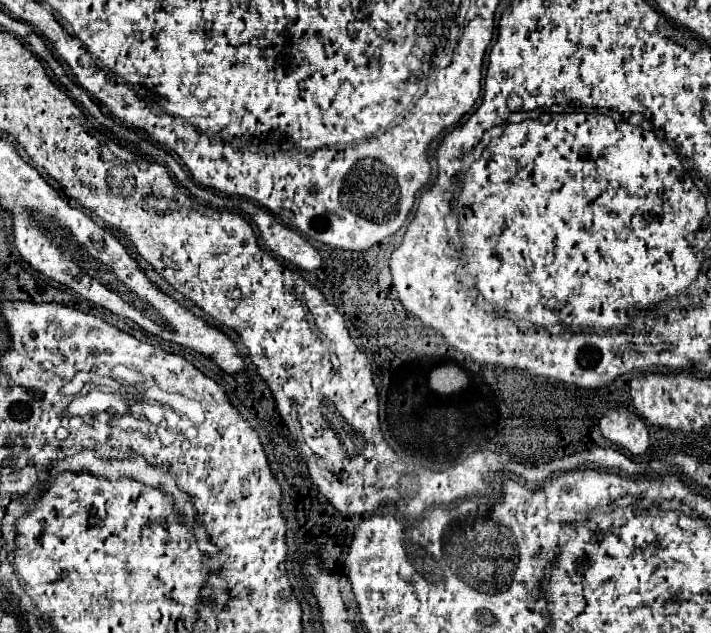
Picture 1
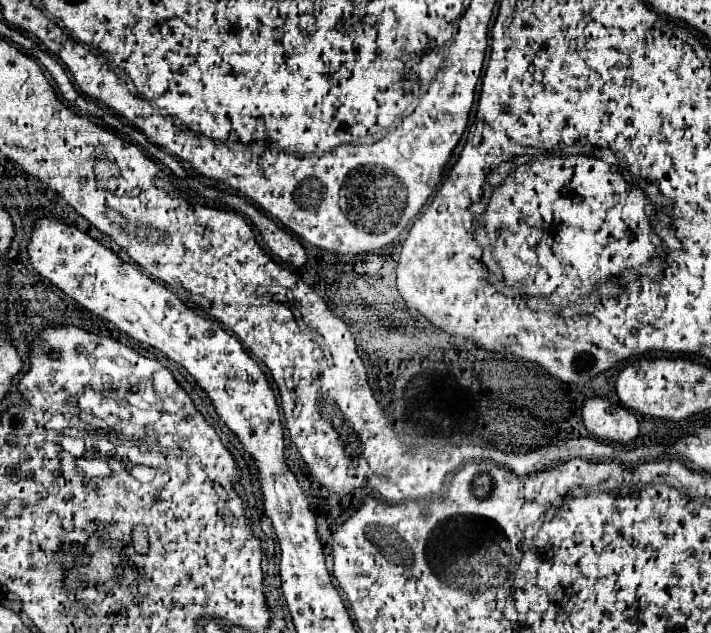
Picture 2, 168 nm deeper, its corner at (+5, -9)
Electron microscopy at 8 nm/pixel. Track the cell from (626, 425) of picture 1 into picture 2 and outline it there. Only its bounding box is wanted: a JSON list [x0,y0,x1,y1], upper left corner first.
[581,396,639,442]

